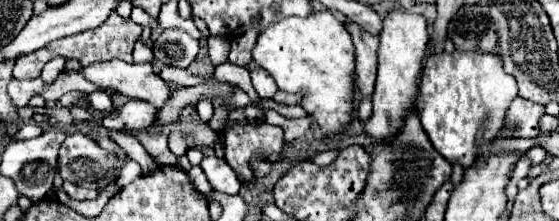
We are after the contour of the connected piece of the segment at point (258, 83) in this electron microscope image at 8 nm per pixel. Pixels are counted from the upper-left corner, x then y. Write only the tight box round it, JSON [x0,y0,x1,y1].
[250,68,278,98]

